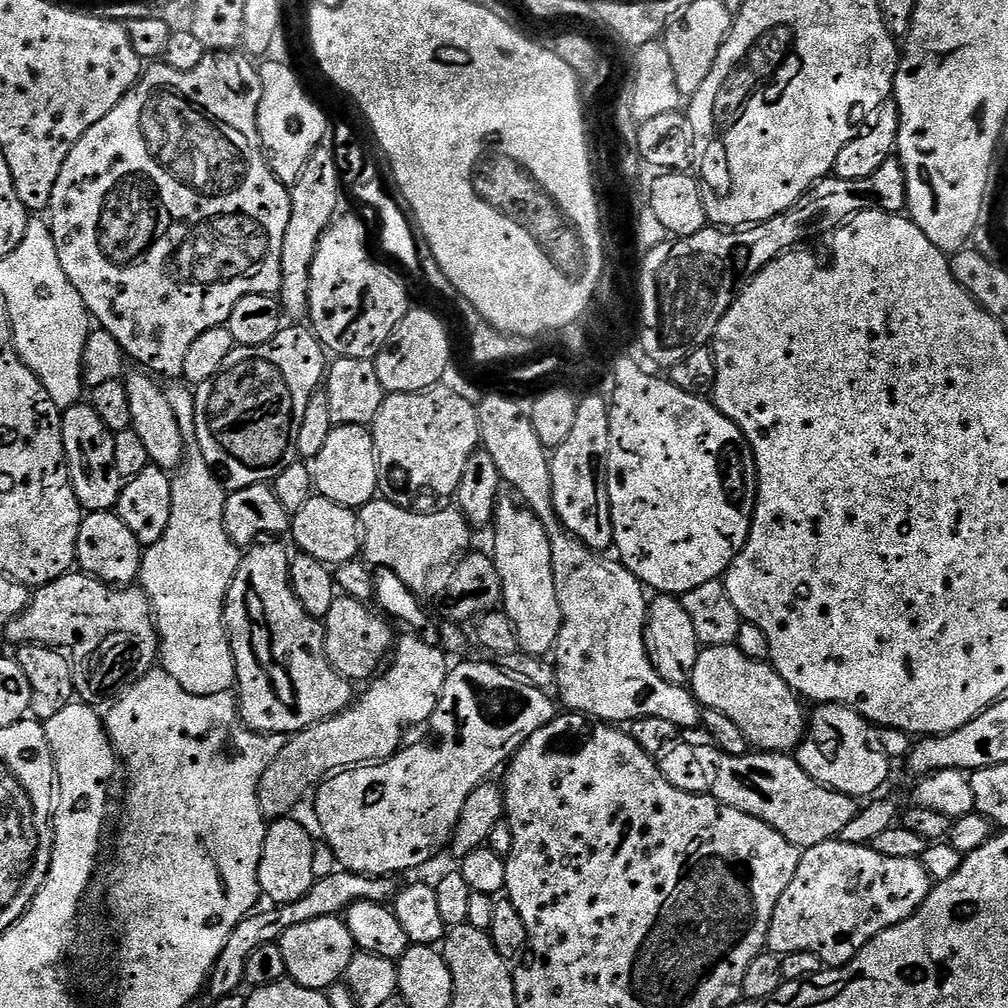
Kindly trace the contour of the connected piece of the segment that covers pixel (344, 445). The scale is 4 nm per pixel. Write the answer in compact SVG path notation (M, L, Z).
M365 425L333 427L330 438L318 450L318 454L308 464L312 475L313 489L319 495L330 498L330 502L338 502L342 506L359 510L378 496L378 466L376 451L371 431Z

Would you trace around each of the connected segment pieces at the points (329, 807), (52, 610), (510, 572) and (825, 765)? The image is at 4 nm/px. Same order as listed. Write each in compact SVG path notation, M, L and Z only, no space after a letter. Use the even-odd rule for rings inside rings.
M472 660L469 664L460 664L449 667L448 677L444 683L444 689L440 695L438 706L434 710L430 721L430 729L436 735L436 744L412 744L401 747L396 755L391 756L389 760L381 760L341 770L335 774L329 775L315 789L316 796L316 820L320 823L320 832L323 843L329 844L336 855L336 863L345 872L357 872L363 876L391 876L395 877L396 872L408 872L411 868L420 868L427 862L431 856L436 856L440 851L445 851L446 845L452 839L452 831L454 826L458 826L458 818L462 818L462 806L466 806L466 798L470 798L471 792L483 784L485 780L493 775L495 768L503 769L508 761L515 756L516 751L528 741L538 730L542 730L546 725L555 720L558 715L556 709L557 701L553 699L549 693L538 690L534 686L530 686L524 680L518 680L515 676L509 676L503 667L492 664L479 664L478 661Z
M79 570L35 589L28 609L9 622L6 635L16 646L45 644L65 653L74 669L76 692L84 702L135 684L157 667L160 655L151 602L143 588L103 584Z
M504 498L497 503L494 527L491 529L493 532L490 555L496 562L496 569L502 578L504 587L502 610L508 615L518 634L520 651L544 658L555 649L556 639L564 621L562 606L558 606L558 590L554 590L554 566L552 565L550 538L539 518L523 503L513 500Z
M821 704L810 712L804 743L796 749L796 760L820 784L853 798L872 798L888 780L890 761L886 753L874 743L869 721L843 704Z

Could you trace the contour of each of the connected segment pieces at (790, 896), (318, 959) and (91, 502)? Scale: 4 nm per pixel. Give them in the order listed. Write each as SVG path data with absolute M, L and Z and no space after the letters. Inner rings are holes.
M838 838L805 848L790 886L774 906L767 951L781 958L789 952L809 952L828 968L839 968L850 963L882 930L915 914L933 887L923 859L888 860L871 846L847 844Z
M340 916L314 918L314 922L302 922L302 926L290 926L278 941L282 959L286 962L287 979L293 984L324 992L333 984L344 980L350 966L350 958L358 951L354 938L348 929L347 919Z
M81 402L62 412L64 457L68 459L68 476L81 509L89 512L111 512L115 509L122 481L114 466L114 433L98 418L91 403Z

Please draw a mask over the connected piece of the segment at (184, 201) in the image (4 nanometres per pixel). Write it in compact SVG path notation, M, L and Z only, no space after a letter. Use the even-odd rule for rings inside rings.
M229 50L209 51L202 58L202 62L198 62L198 66L194 66L194 70L186 70L185 72L182 70L174 70L169 64L163 62L153 63L151 67L149 67L152 69L150 69L149 72L147 69L147 71L141 75L134 87L130 88L128 93L122 98L122 102L118 102L118 106L114 106L114 110L110 110L110 114L106 114L106 118L102 118L102 122L94 122L94 126L90 126L90 130L86 130L86 134L82 134L82 138L78 138L74 150L70 150L70 158L66 158L66 163L62 166L62 174L58 174L58 182L54 182L54 194L52 195L48 212L50 213L50 223L52 233L54 234L54 246L58 246L58 262L62 262L62 270L66 270L66 278L70 278L70 282L74 282L74 290L78 290L78 294L82 294L82 302L88 307L89 317L91 317L101 329L108 331L109 334L113 336L125 357L127 357L129 361L137 360L137 362L141 364L137 364L141 369L147 370L157 377L183 377L186 354L190 350L190 346L194 346L194 341L199 338L201 334L206 334L206 330L214 330L215 328L227 325L228 319L230 318L230 310L234 310L234 306L238 302L242 302L242 298L246 298L250 294L276 296L280 291L280 283L282 282L282 274L280 273L280 267L282 266L282 238L286 238L286 226L290 226L292 194L282 181L272 173L272 167L268 164L268 157L264 155L264 149L260 147L260 135L258 134L258 102L262 98L262 82L260 81L260 73L257 65L255 63L252 65L251 62L253 63L247 55L241 54L236 50Z

